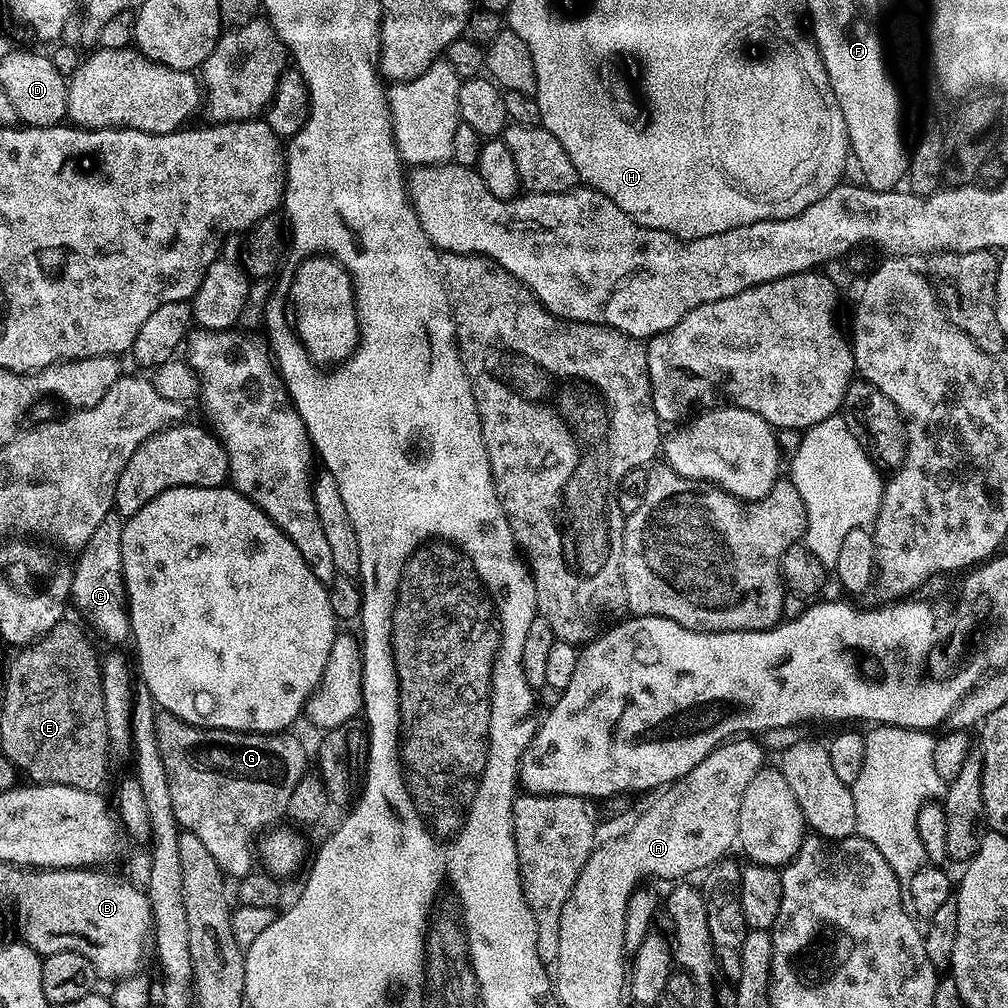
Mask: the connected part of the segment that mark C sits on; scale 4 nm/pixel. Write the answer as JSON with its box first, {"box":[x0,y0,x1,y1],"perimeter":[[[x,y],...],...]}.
{"box":[70,512,131,646],"perimeter":[[[111,512],[102,520],[90,542],[79,551],[77,564],[74,564],[70,602],[79,614],[88,622],[87,627],[95,632],[110,646],[120,646],[131,637],[131,624],[128,614],[128,594],[125,590],[122,571],[122,515]]]}

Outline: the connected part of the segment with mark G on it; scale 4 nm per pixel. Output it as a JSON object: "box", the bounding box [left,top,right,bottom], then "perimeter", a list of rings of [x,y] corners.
{"box":[156,710,310,878],"perimeter":[[[160,710],[156,714],[156,733],[158,734],[158,750],[162,750],[162,766],[166,766],[166,779],[170,782],[170,802],[174,802],[174,818],[183,831],[197,836],[210,850],[214,862],[223,870],[225,877],[239,878],[253,871],[252,856],[254,860],[254,845],[258,837],[265,830],[279,825],[285,819],[290,802],[290,794],[294,794],[294,786],[306,774],[304,768],[310,764],[310,756],[304,753],[304,744],[298,737],[288,732],[271,732],[270,734],[258,734],[257,732],[231,732],[230,730],[218,730],[217,728],[199,728],[193,724],[187,724],[178,719],[174,714]]]}

